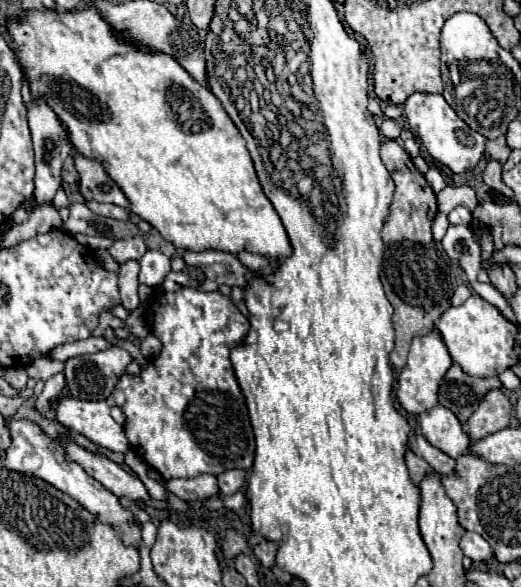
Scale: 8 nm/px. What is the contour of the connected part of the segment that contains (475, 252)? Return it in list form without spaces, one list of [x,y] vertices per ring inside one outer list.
[[[449,225],[441,243],[445,253],[463,267],[469,281],[475,281],[481,265],[481,247],[473,241],[471,229],[467,225]]]

